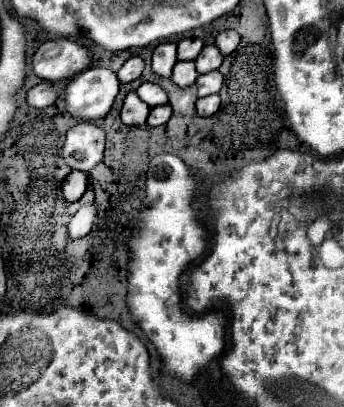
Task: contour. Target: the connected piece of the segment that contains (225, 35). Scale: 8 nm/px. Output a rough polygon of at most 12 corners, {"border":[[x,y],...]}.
{"border":[[222,30],[216,46],[222,54],[230,54],[240,44],[236,30]]}

